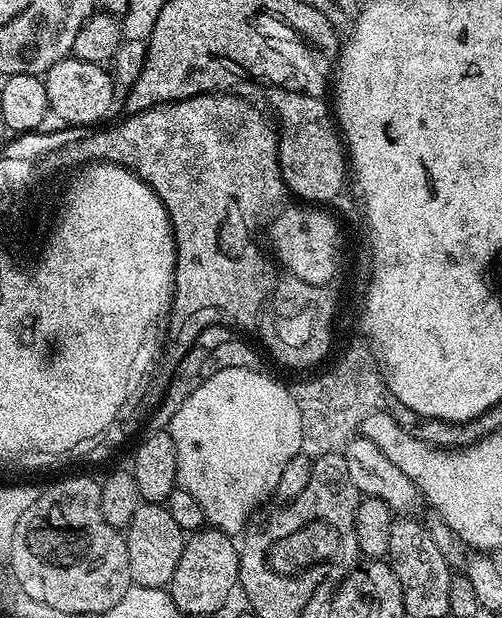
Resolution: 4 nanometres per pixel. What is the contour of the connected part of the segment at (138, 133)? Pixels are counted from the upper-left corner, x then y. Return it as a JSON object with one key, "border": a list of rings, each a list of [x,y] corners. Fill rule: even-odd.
{"border":[[[208,94],[205,96],[194,96],[188,100],[177,100],[174,104],[165,104],[158,108],[150,108],[144,112],[132,112],[120,124],[112,128],[100,127],[98,130],[91,130],[91,133],[83,134],[79,140],[70,141],[68,145],[61,147],[54,155],[51,155],[47,165],[48,173],[54,174],[62,168],[78,169],[92,162],[106,162],[108,164],[119,164],[128,168],[134,176],[146,182],[157,194],[157,198],[165,206],[167,216],[171,220],[171,226],[175,233],[175,295],[171,303],[175,305],[174,323],[172,324],[172,342],[168,347],[168,361],[170,365],[177,366],[190,351],[192,345],[199,338],[199,335],[207,327],[221,326],[228,330],[243,330],[239,328],[256,327],[254,311],[259,307],[261,295],[266,295],[267,287],[270,285],[271,264],[259,255],[259,249],[255,247],[253,238],[256,228],[266,225],[268,221],[286,205],[289,198],[287,184],[283,180],[279,166],[279,141],[276,127],[251,104],[236,94]]]}

